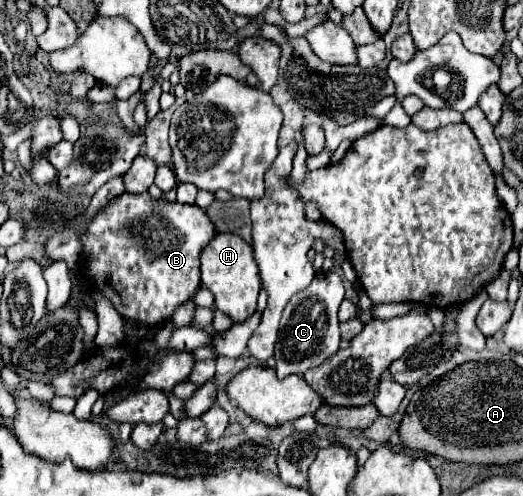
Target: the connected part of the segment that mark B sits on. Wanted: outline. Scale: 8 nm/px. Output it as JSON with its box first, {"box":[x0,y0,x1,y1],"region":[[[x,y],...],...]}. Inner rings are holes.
{"box":[83,193,215,327],"region":[[[123,193],[115,201],[111,201],[87,227],[83,235],[83,257],[87,267],[87,277],[91,281],[91,289],[101,291],[115,309],[129,321],[149,323],[151,327],[171,319],[173,311],[189,301],[199,287],[199,255],[203,247],[215,237],[215,225],[207,217],[207,213],[197,205],[181,205],[181,203],[165,203],[163,199],[153,199],[151,195],[127,195]],[[165,225],[173,233],[165,233]]]}

